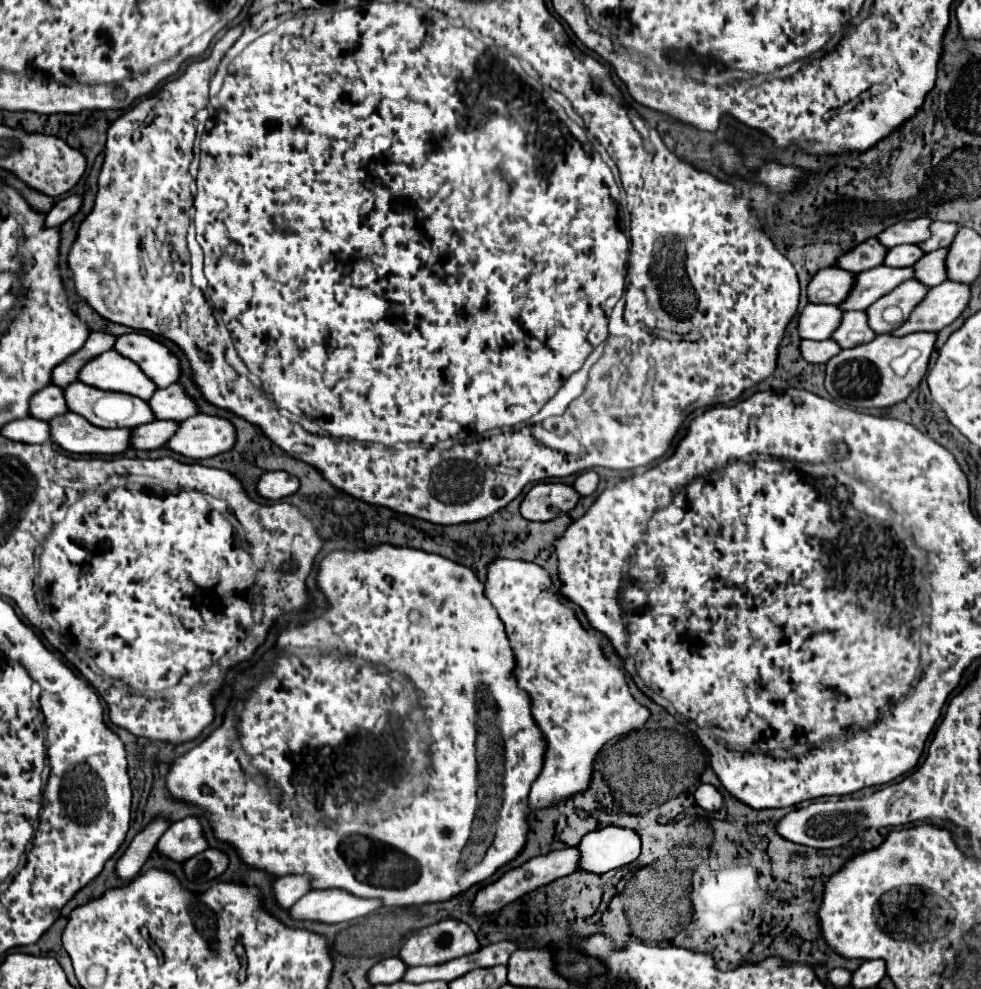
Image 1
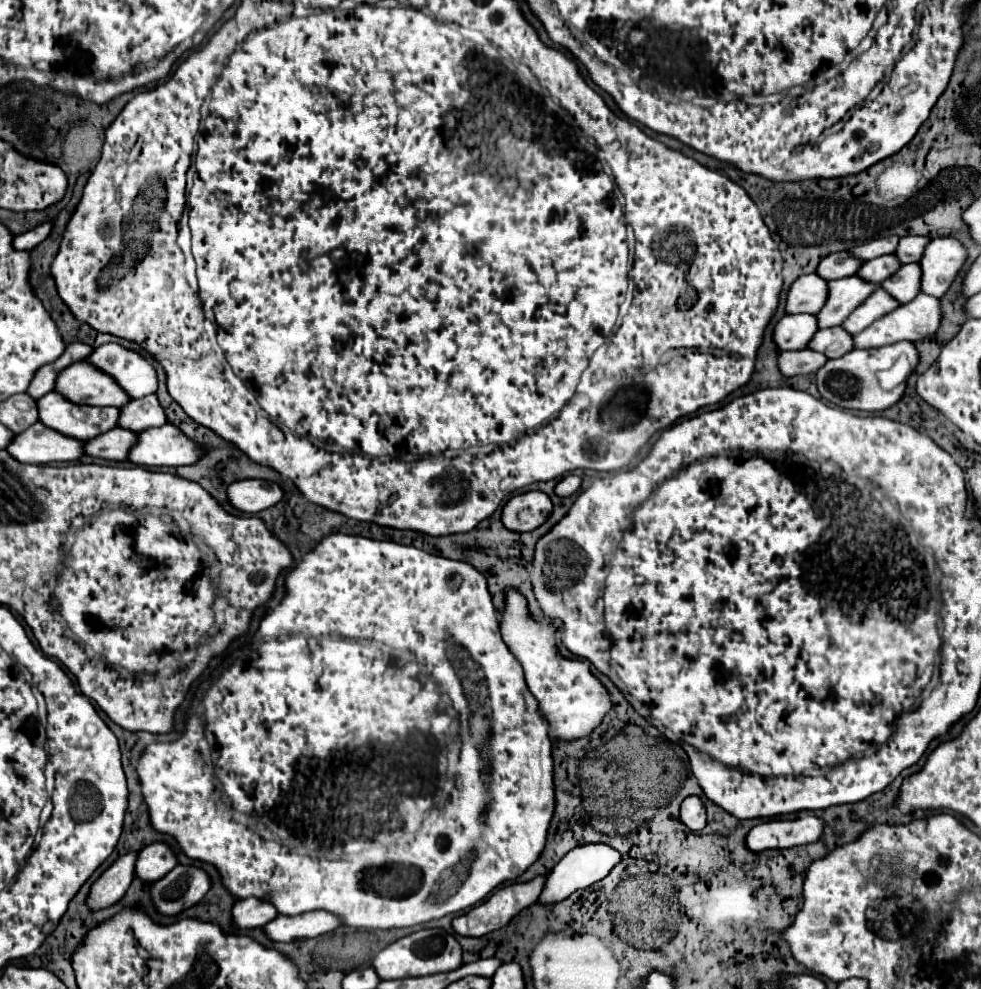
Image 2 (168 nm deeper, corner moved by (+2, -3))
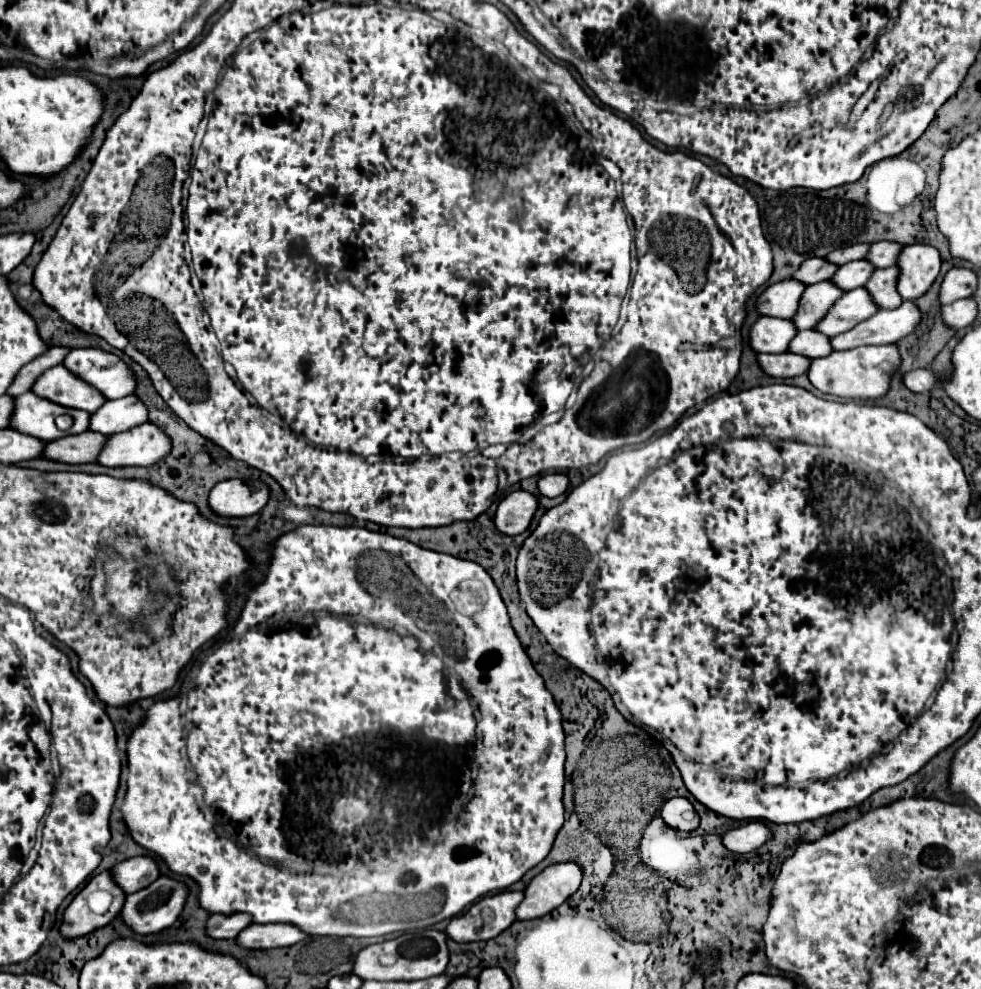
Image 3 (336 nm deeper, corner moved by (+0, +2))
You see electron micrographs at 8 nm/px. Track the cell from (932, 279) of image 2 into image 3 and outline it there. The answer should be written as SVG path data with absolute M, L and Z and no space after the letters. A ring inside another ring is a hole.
M905 246L897 262L897 266L901 268L897 290L903 296L903 300L915 300L919 298L919 294L925 294L937 280L941 264L941 254L939 250L935 250L935 246Z

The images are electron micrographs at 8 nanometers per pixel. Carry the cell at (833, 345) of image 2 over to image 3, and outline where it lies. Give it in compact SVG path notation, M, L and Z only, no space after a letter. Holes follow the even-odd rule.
M803 330L791 340L789 352L803 354L809 358L823 358L833 352L831 338L827 338L825 334L819 334L817 330Z

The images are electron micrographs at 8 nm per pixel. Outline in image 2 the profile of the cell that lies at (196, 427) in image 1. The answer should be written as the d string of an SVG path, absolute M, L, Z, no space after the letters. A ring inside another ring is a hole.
M169 425L137 433L137 441L127 455L127 461L143 467L179 467L193 463L193 459L197 459L193 443Z

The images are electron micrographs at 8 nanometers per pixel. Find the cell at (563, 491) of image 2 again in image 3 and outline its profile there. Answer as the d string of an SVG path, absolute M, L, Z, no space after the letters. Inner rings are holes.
M549 474L549 476L543 476L537 486L539 486L541 496L555 498L555 496L561 496L567 490L569 478L565 474Z

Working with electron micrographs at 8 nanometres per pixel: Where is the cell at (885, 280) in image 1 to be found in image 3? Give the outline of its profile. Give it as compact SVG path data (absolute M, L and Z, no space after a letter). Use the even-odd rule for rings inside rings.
M831 280L807 286L807 290L801 298L799 310L793 316L795 326L799 330L815 328L823 320L823 314L827 314L827 310L831 310L831 306L841 298L843 292L845 290L839 290L835 286L835 282L831 282Z

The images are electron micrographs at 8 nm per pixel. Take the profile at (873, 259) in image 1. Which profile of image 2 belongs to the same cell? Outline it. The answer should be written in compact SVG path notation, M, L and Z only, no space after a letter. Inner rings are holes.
M833 253L829 257L825 257L819 265L817 265L817 275L825 281L831 281L831 279L843 279L843 277L851 277L855 275L857 267L861 267L861 261L855 259L847 253Z

